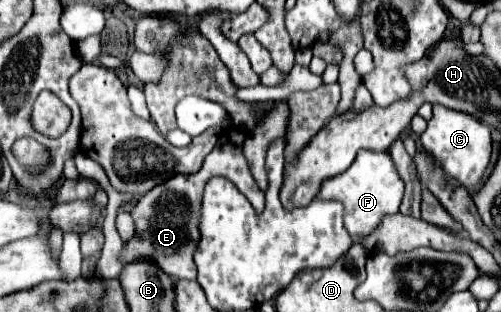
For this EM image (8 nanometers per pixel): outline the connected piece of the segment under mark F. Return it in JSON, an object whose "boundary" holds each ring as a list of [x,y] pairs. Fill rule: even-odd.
{"boundary":[[[359,151],[353,165],[345,173],[323,181],[321,189],[317,193],[317,199],[329,199],[329,201],[343,203],[343,207],[345,207],[343,223],[345,223],[347,233],[353,239],[373,231],[387,213],[391,213],[391,215],[397,213],[399,205],[401,205],[401,197],[403,197],[403,181],[399,179],[395,165],[387,151],[383,151],[383,153]]]}

